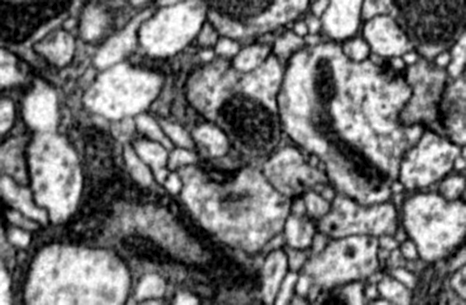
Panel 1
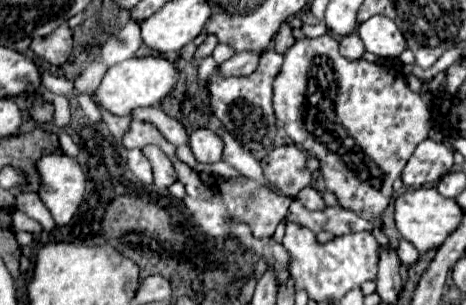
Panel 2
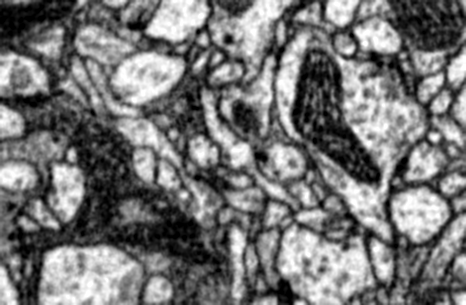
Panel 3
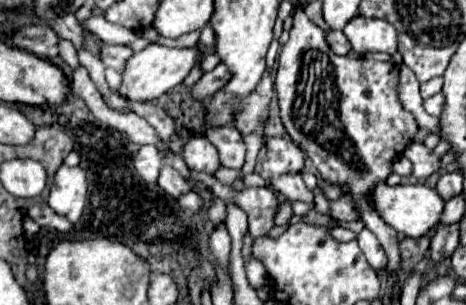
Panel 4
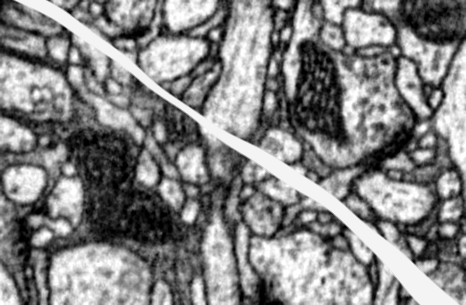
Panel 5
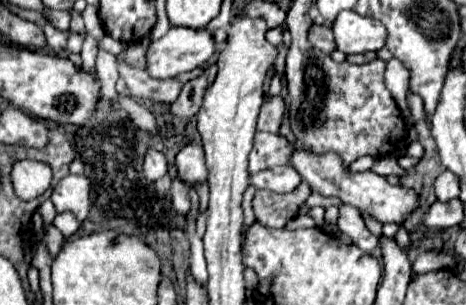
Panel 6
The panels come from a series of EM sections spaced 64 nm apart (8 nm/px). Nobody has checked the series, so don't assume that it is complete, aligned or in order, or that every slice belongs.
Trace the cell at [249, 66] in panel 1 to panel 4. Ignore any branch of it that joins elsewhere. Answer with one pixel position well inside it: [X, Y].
[211, 82]

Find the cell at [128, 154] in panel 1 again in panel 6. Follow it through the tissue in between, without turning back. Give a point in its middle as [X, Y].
[155, 168]

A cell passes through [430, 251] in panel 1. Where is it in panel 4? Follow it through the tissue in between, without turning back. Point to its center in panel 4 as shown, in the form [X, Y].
[413, 211]

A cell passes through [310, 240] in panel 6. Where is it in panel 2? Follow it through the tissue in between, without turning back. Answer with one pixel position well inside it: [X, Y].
[328, 271]

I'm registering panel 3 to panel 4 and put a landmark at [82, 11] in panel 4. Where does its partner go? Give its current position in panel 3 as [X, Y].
[82, 11]

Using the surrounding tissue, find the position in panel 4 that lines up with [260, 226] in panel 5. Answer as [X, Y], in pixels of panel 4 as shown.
[264, 221]

